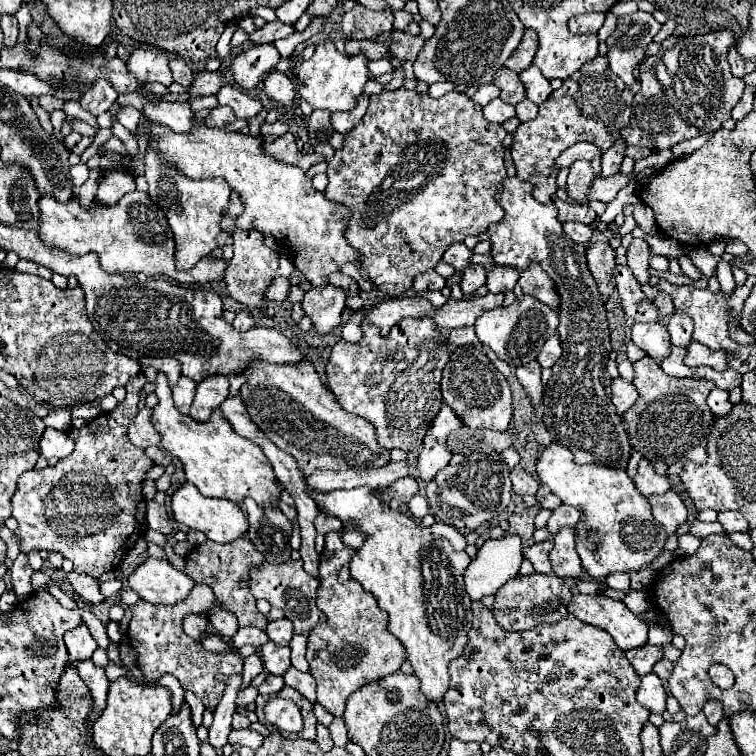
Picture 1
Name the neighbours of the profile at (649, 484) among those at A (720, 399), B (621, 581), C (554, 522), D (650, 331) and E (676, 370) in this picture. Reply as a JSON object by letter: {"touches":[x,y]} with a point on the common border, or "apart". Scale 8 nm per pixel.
{"A":"apart","B":"apart","C":"apart","D":"apart","E":"apart"}

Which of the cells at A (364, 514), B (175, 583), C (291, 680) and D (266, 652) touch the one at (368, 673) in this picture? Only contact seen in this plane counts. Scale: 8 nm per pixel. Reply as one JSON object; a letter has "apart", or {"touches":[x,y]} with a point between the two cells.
{"A":{"touches":[378,606]},"B":"apart","C":{"touches":[315,685]},"D":"apart"}

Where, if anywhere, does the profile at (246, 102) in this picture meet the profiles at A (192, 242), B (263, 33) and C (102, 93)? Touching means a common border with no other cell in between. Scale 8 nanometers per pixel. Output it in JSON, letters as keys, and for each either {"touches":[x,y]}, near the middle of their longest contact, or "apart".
{"A":"apart","B":"apart","C":"apart"}

